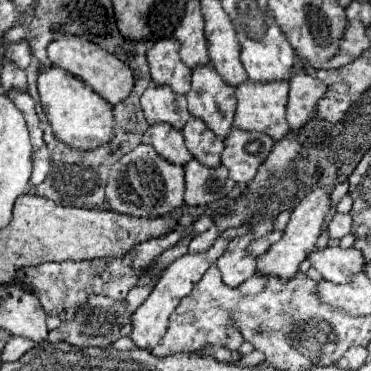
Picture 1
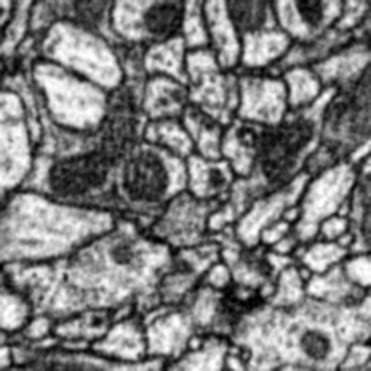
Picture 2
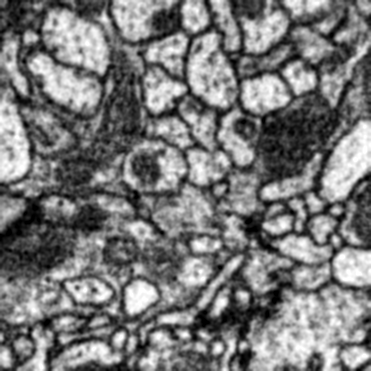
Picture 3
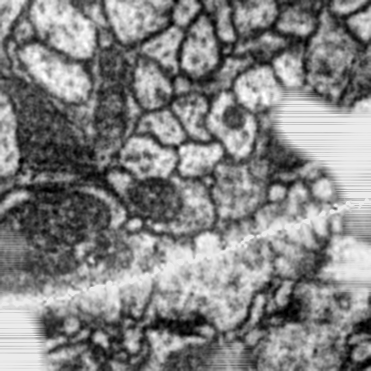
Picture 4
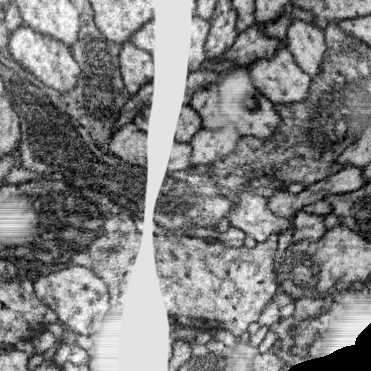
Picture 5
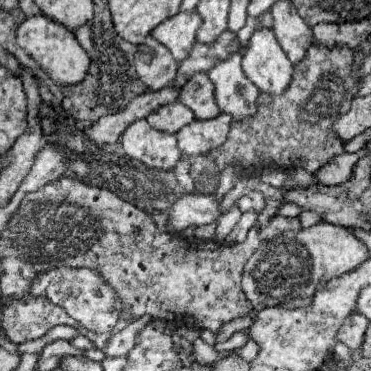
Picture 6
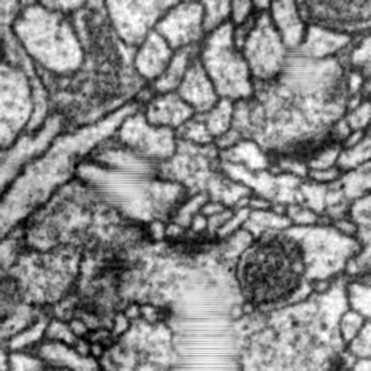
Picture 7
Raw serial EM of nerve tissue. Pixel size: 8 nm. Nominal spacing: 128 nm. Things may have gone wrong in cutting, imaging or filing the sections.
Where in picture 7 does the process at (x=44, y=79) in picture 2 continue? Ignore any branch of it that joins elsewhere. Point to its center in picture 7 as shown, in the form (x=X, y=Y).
(x=48, y=36)

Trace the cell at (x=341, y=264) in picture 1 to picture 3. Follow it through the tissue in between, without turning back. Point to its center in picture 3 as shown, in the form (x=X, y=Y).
(x=302, y=248)

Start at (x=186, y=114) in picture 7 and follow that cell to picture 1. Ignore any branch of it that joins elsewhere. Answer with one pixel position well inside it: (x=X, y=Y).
(x=169, y=143)

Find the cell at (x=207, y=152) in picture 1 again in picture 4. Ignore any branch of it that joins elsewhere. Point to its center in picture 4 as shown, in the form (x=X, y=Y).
(x=192, y=109)

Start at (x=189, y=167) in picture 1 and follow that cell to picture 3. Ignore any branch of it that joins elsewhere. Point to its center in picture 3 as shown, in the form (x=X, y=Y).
(x=207, y=169)

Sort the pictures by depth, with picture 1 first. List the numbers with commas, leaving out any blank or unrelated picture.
1, 2, 3, 4, 5, 6, 7

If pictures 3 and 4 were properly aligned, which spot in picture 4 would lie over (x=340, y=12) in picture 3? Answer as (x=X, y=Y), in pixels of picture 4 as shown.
(x=333, y=14)

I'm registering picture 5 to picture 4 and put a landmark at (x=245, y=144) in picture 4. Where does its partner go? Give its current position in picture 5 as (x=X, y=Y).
(x=265, y=142)

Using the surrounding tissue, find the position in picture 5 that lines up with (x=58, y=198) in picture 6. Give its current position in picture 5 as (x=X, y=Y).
(x=39, y=197)

